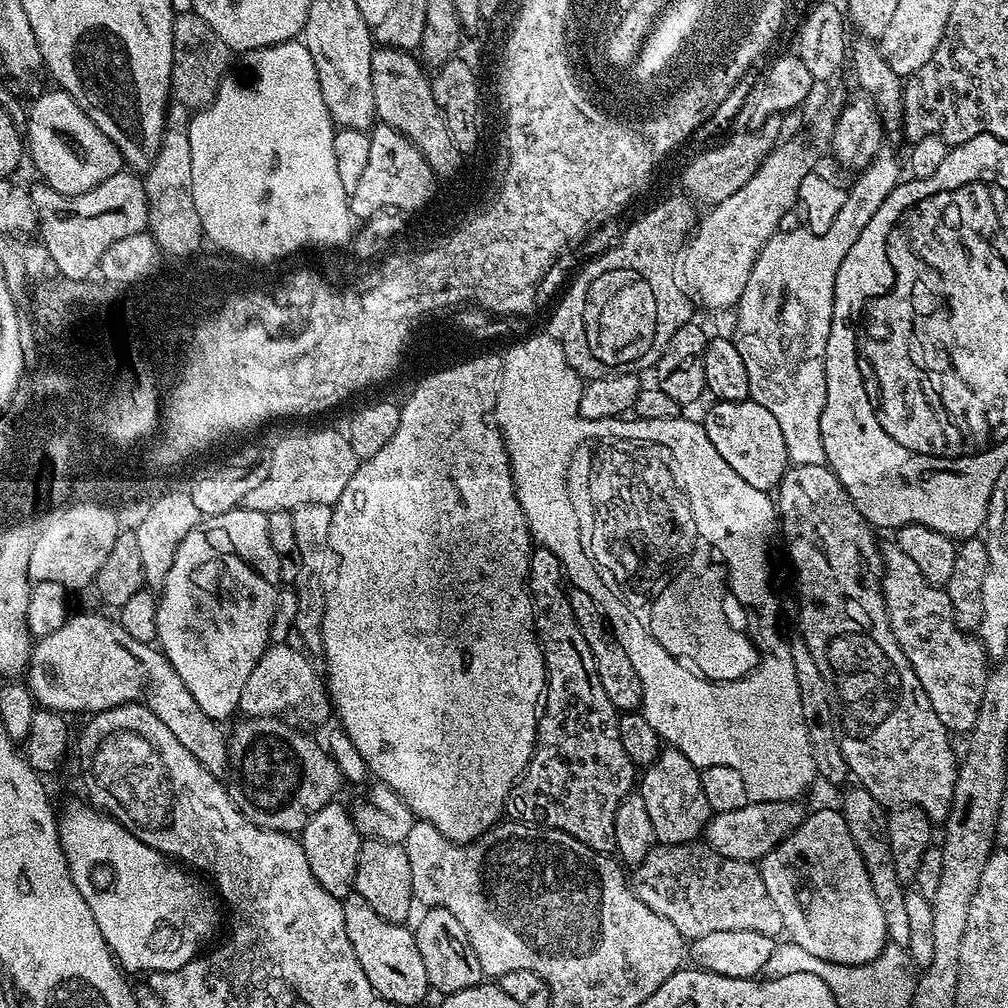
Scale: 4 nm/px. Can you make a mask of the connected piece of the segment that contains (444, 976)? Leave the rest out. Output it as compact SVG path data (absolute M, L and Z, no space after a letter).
M430 908L423 913L417 924L414 924L414 935L418 954L422 954L422 963L426 965L426 978L433 989L440 994L466 990L470 986L481 983L485 979L482 966L478 962L478 954L474 954L474 946L466 938L466 930L450 910Z

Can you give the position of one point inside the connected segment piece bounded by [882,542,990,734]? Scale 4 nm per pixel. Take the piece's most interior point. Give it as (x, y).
(953, 666)

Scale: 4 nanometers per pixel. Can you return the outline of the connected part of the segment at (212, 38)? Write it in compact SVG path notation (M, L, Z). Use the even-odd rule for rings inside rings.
M194 11L179 13L172 22L172 91L171 95L184 108L205 108L216 97L218 80L216 64L224 60L226 49L222 38L198 18Z

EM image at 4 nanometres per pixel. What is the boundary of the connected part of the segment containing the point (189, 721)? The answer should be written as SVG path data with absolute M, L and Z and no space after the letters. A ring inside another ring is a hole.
M84 612L81 616L69 615L62 630L54 630L54 634L39 637L32 645L26 669L26 683L32 692L32 698L41 708L50 708L53 712L69 714L68 712L88 712L95 714L117 708L123 704L144 704L152 711L154 718L159 718L169 728L170 734L202 762L210 774L220 778L228 770L228 737L225 729L217 721L202 711L202 706L194 702L194 694L186 690L186 682L178 678L178 670L170 666L159 647L137 642L130 638L126 630L115 619L107 620L104 616L95 616L92 612Z

